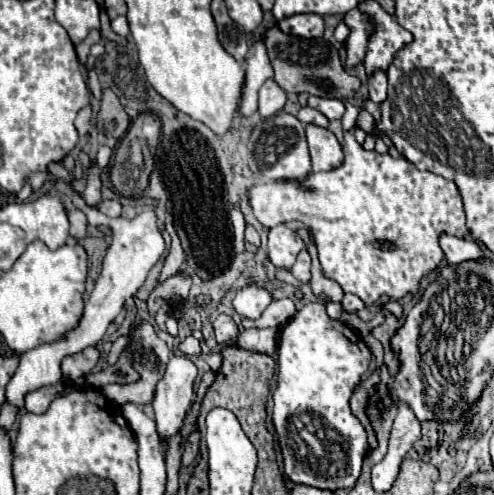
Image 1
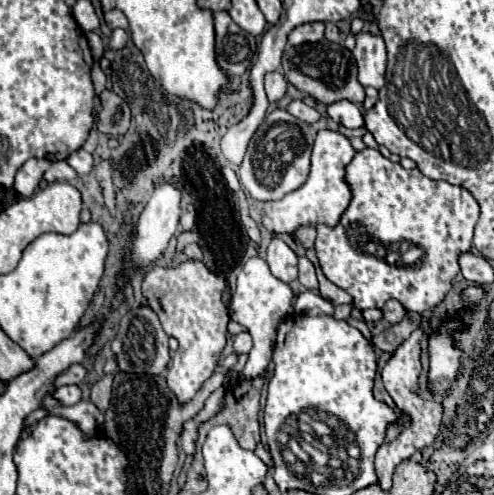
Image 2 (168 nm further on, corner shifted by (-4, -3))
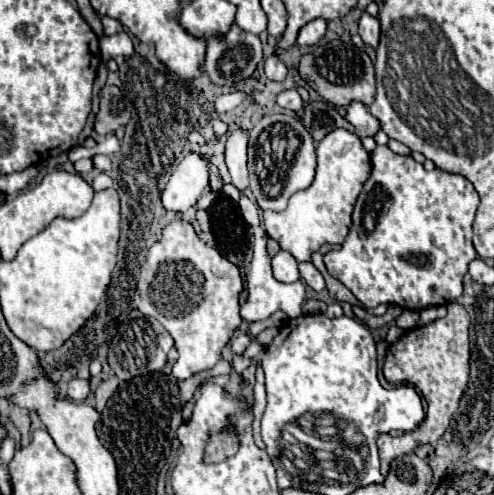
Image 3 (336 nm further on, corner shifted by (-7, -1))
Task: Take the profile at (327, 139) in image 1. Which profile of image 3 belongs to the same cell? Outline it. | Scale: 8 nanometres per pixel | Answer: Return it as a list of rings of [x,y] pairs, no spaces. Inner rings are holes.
[[[347,129],[331,131],[331,135],[327,135],[317,145],[317,175],[313,185],[305,191],[295,193],[289,199],[285,211],[263,213],[267,235],[275,239],[283,251],[289,251],[297,261],[311,261],[311,255],[319,251],[323,243],[341,245],[349,235],[353,205],[369,175],[371,159],[361,139]]]

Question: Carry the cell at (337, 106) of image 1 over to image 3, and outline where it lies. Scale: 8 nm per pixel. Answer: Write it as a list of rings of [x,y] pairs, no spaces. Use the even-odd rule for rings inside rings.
[[[351,103],[347,109],[347,121],[355,127],[359,137],[373,137],[381,129],[379,119],[375,119],[363,103]]]

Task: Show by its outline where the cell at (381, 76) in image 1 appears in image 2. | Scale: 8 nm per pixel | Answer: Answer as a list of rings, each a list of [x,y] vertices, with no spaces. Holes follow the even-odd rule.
[[[358,33],[352,51],[358,65],[358,81],[364,87],[382,89],[386,83],[386,45],[380,35]]]

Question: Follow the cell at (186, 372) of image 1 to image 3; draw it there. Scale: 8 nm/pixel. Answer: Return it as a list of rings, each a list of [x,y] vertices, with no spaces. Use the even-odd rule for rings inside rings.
[[[173,219],[167,223],[161,231],[161,239],[157,239],[147,255],[145,263],[141,265],[137,291],[133,297],[133,305],[147,317],[155,317],[173,337],[175,349],[179,353],[179,359],[173,365],[173,377],[175,379],[189,379],[191,375],[211,369],[219,359],[221,351],[229,343],[233,331],[243,323],[239,315],[239,295],[243,291],[243,277],[235,263],[225,259],[215,247],[209,247],[193,229],[193,225],[187,219]]]

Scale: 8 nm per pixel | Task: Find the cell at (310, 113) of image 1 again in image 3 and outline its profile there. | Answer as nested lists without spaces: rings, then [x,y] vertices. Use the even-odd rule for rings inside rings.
[[[287,89],[287,91],[279,93],[277,95],[277,105],[283,107],[283,109],[289,109],[289,111],[295,111],[295,113],[303,111],[303,99],[297,93],[297,89]]]

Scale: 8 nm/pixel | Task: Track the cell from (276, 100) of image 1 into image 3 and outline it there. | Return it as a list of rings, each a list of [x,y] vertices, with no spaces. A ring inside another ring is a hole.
[[[271,55],[271,57],[265,59],[265,75],[271,81],[283,81],[285,75],[287,75],[287,67],[277,55]]]

